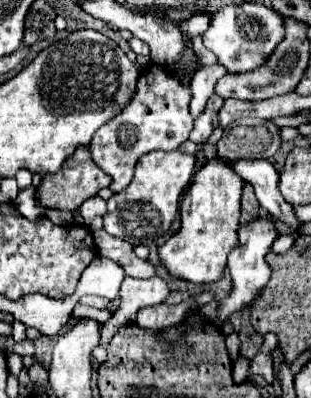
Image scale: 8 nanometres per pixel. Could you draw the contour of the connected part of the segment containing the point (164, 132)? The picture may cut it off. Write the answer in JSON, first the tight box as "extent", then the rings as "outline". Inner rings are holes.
{"extent":[89,64,193,192],"outline":[[[153,64],[141,72],[135,98],[129,102],[129,106],[125,106],[121,114],[117,114],[117,118],[109,120],[95,132],[89,145],[93,161],[113,178],[113,192],[121,192],[129,186],[135,162],[143,154],[153,150],[177,150],[189,138],[189,132],[193,130],[189,100],[189,84],[183,84],[177,78],[169,76],[165,68]]]}

